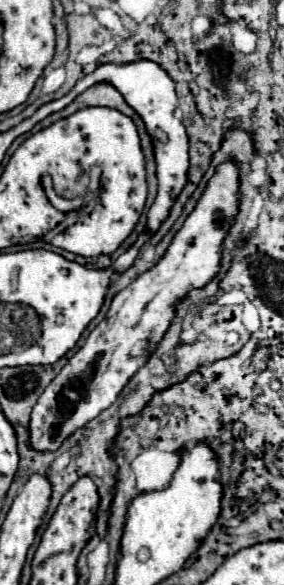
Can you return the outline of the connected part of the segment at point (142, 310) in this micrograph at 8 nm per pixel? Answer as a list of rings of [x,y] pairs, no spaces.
[[[224,161],[206,183],[194,211],[172,237],[164,257],[154,267],[138,275],[126,289],[116,293],[102,323],[90,331],[86,343],[40,395],[30,419],[32,449],[56,451],[68,435],[116,403],[128,381],[156,351],[176,317],[178,303],[186,299],[192,289],[206,287],[220,271],[222,243],[236,221],[238,205],[240,171],[234,161]]]

